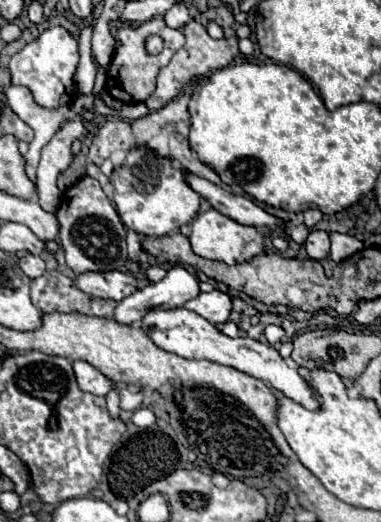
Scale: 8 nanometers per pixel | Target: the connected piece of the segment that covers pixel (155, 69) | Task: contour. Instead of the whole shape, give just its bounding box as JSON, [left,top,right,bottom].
[105,16,185,104]

